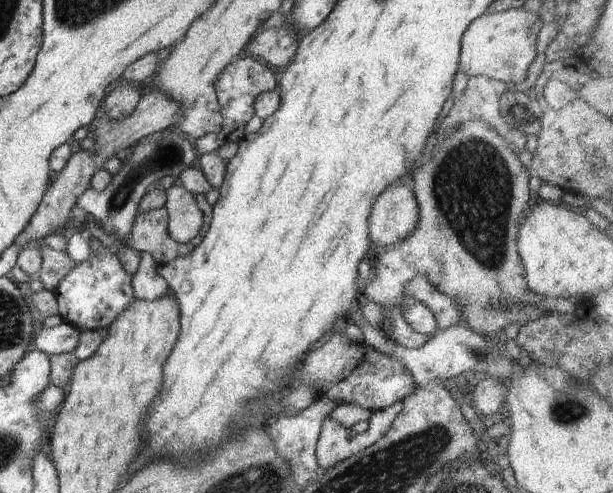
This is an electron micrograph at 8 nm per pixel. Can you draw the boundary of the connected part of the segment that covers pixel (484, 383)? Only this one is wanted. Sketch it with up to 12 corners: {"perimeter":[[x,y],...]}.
{"perimeter":[[484,377],[471,393],[472,407],[484,419],[501,414],[507,387]]}

